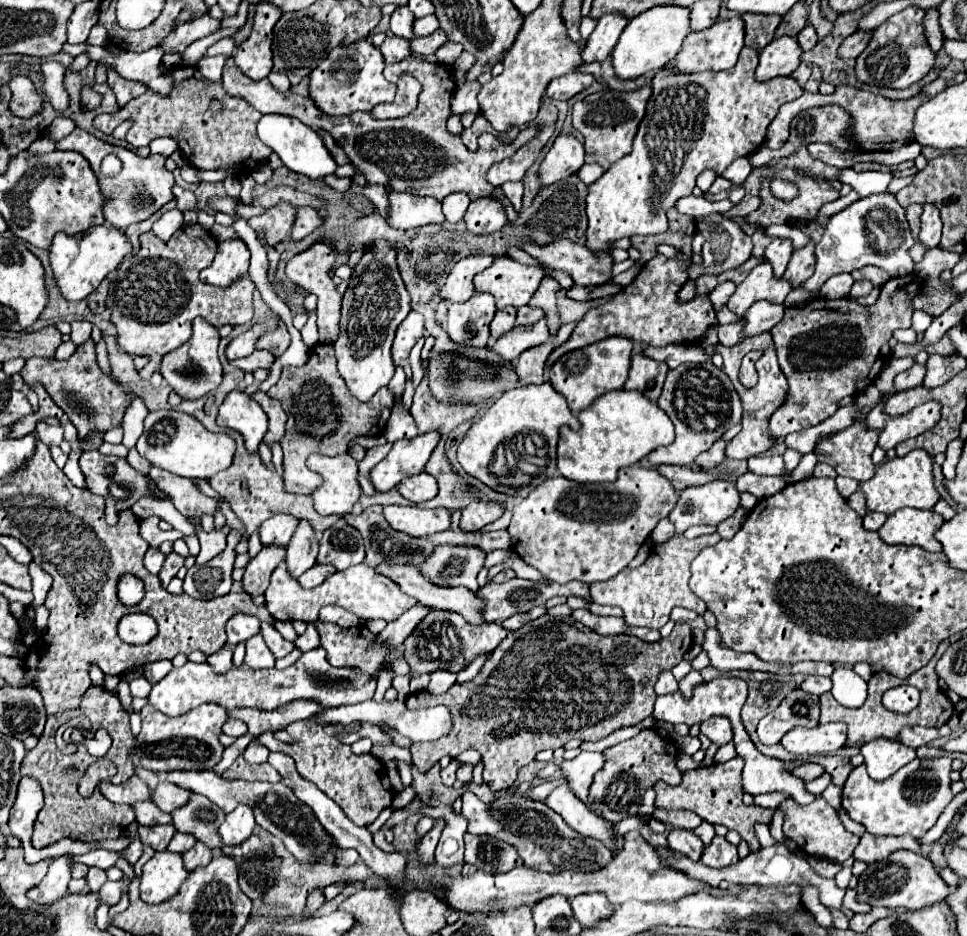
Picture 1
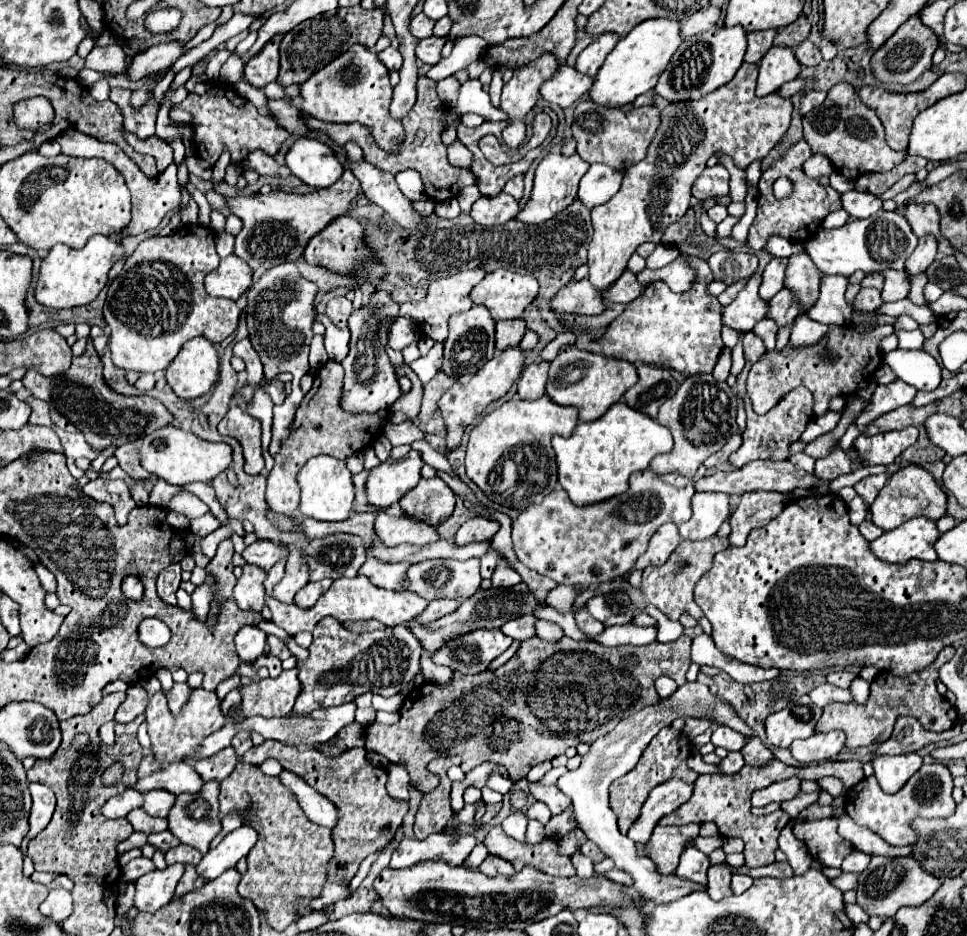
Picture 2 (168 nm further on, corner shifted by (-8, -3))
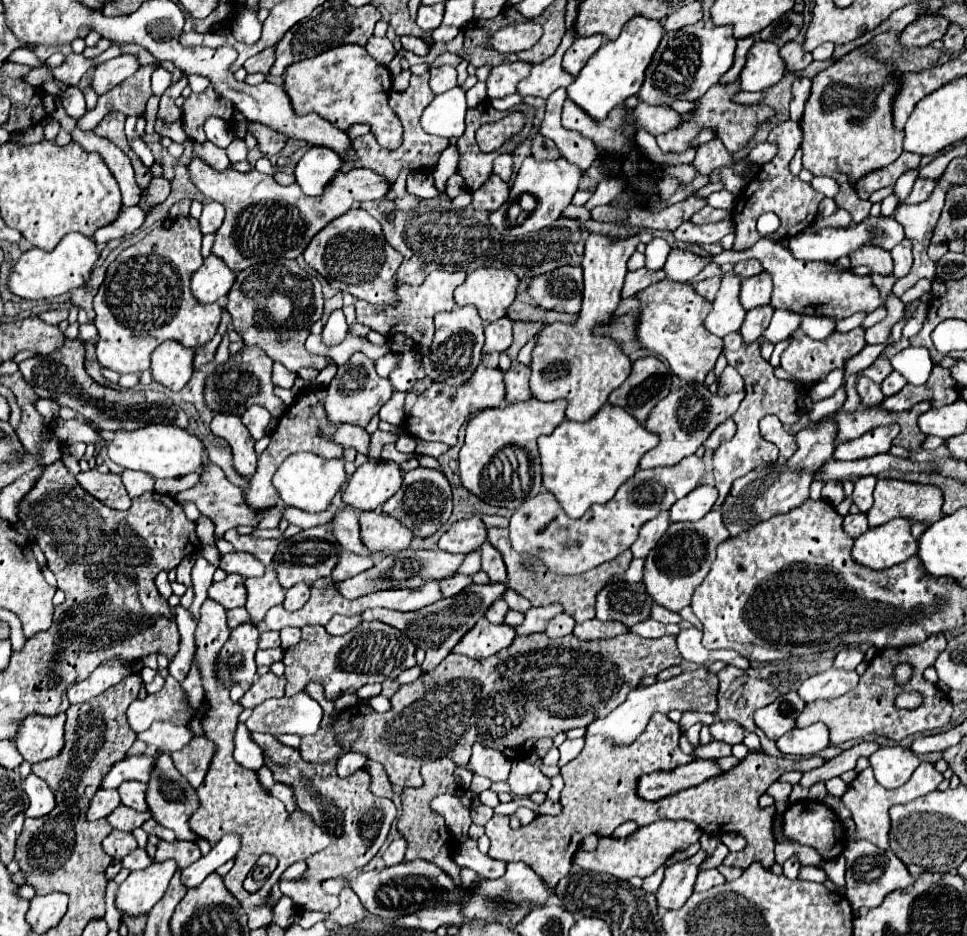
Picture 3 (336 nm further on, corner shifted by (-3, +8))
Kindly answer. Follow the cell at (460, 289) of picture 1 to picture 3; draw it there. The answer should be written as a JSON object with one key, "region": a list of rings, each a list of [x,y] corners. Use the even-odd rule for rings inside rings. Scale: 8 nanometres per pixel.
{"region":[[[435,270],[431,272],[425,282],[421,286],[407,286],[401,284],[397,286],[397,306],[389,306],[389,304],[367,304],[365,300],[357,300],[355,308],[357,308],[357,322],[369,326],[371,330],[383,334],[385,338],[391,338],[397,332],[403,332],[407,336],[413,338],[415,346],[419,350],[425,350],[431,340],[433,340],[433,316],[437,312],[443,310],[453,310],[455,308],[455,300],[453,300],[453,292],[459,284],[465,282],[467,272],[447,272],[447,270]]]}

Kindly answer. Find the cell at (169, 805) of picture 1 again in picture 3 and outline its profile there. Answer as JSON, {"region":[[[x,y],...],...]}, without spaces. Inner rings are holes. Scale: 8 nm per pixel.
{"region":[[[127,782],[127,784],[121,784],[119,786],[119,794],[121,794],[121,804],[123,806],[135,808],[139,812],[149,810],[147,808],[147,800],[145,800],[147,784],[143,784],[143,782]]]}

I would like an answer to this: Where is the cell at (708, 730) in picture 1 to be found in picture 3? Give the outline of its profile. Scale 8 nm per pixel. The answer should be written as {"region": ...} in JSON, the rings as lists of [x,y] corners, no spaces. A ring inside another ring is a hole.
{"region":[[[715,720],[715,722],[709,726],[709,730],[711,730],[711,736],[713,736],[715,740],[727,742],[727,744],[731,744],[731,746],[743,742],[743,736],[745,736],[745,730],[743,730],[739,724],[735,724],[735,722]]]}

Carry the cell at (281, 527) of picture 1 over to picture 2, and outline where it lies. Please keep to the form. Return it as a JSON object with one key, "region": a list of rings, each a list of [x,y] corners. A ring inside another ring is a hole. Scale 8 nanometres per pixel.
{"region":[[[256,541],[256,543],[248,545],[242,551],[242,559],[248,565],[260,567],[262,571],[268,571],[276,563],[276,559],[280,559],[282,555],[288,557],[288,549],[286,547],[280,547],[280,545],[274,545],[270,541]]]}

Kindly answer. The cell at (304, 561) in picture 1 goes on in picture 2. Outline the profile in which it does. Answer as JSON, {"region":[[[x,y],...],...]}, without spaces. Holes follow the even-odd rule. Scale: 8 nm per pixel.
{"region":[[[290,551],[286,561],[286,573],[282,581],[274,587],[272,597],[280,603],[292,603],[294,595],[308,583],[308,567],[300,563],[300,551]]]}

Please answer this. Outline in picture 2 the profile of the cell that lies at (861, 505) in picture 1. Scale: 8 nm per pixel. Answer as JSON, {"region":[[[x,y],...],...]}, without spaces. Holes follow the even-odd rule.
{"region":[[[854,497],[846,507],[848,507],[848,515],[850,515],[852,525],[860,525],[868,515],[868,507],[864,507],[864,501],[860,497]]]}

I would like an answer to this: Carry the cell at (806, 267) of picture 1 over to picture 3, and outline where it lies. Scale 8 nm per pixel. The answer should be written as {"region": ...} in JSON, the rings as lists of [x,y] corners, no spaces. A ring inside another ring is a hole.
{"region":[[[763,304],[763,308],[753,308],[751,312],[747,312],[745,322],[741,326],[741,334],[745,342],[755,342],[757,338],[761,338],[761,334],[765,332],[765,328],[771,322],[775,308],[771,308],[771,304]]]}

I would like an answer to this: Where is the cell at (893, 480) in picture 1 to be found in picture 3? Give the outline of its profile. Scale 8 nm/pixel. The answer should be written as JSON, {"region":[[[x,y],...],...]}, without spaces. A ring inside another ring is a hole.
{"region":[[[881,478],[875,486],[875,502],[871,506],[871,510],[867,512],[867,520],[869,526],[879,526],[885,524],[897,516],[905,516],[911,518],[913,522],[937,522],[943,514],[941,514],[941,506],[943,506],[943,492],[939,486],[931,486],[931,484],[917,484],[917,482],[905,482],[905,480],[895,480],[895,478]]]}

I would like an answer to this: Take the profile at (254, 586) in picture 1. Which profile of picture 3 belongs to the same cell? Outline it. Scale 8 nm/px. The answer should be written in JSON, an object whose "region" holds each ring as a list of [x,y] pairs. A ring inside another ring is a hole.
{"region":[[[229,574],[225,580],[213,582],[207,592],[209,598],[213,598],[221,606],[225,606],[227,610],[237,608],[237,606],[245,606],[245,602],[247,602],[245,594],[247,594],[245,580],[239,574]]]}

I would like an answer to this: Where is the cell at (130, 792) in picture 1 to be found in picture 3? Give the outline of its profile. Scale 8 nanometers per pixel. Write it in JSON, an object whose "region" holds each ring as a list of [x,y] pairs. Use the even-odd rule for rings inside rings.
{"region":[[[97,790],[93,796],[89,810],[87,810],[87,820],[99,820],[109,816],[115,808],[119,806],[119,792],[117,790]]]}

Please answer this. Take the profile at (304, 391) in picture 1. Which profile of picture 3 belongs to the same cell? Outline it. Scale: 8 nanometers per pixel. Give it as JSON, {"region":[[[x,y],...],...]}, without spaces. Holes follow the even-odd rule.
{"region":[[[305,388],[303,392],[297,394],[295,404],[291,404],[285,410],[285,414],[279,418],[277,428],[271,432],[271,444],[259,456],[257,472],[251,476],[249,490],[245,490],[245,500],[253,508],[261,510],[261,508],[273,508],[279,504],[279,492],[275,492],[275,486],[271,484],[271,480],[273,480],[275,470],[287,456],[301,452],[301,450],[317,452],[323,458],[341,458],[343,456],[343,448],[333,442],[333,434],[339,430],[341,424],[331,424],[331,420],[327,420],[327,412],[323,412],[325,396],[327,396],[325,388]]]}

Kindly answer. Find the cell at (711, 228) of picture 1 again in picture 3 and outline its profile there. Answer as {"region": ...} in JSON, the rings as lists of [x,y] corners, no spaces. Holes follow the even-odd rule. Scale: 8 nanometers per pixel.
{"region":[[[745,260],[745,262],[737,262],[737,264],[733,266],[733,272],[739,274],[739,276],[743,276],[743,278],[755,276],[755,274],[759,274],[761,270],[763,270],[763,268],[761,268],[759,260]]]}

